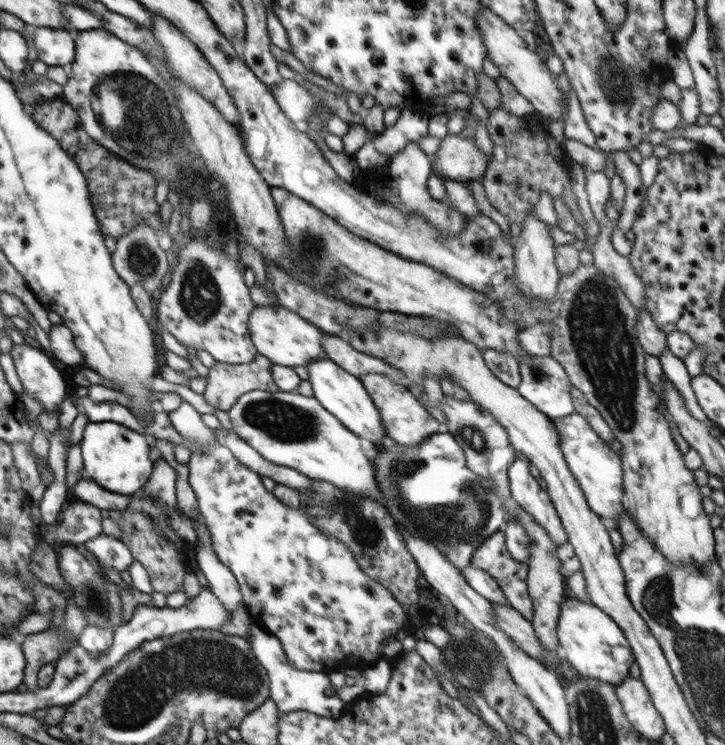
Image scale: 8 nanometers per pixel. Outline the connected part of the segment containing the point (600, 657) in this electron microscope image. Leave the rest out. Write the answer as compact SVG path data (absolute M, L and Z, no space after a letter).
M571 596L562 601L560 610L557 635L561 654L566 660L584 677L594 678L614 687L622 684L622 681L630 676L630 667L635 661L635 656L629 642L626 640L625 634L621 631L618 624L595 604L579 601Z

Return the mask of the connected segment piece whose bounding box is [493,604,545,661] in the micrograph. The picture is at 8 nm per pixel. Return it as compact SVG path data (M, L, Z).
M493 604L495 608L495 623L509 636L526 654L536 660L543 660L545 648L541 645L539 636L533 624L524 618L520 612L503 604Z

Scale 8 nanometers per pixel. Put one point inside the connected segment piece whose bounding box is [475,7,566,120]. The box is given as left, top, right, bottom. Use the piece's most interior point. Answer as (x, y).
(524, 68)

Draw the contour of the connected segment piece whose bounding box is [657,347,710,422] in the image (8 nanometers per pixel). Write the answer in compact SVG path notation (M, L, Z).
M668 347L657 357L660 359L665 377L679 389L679 393L685 400L685 407L690 411L690 414L700 422L709 422L709 418L697 403L695 392L691 387L691 376L686 371L684 361L678 358Z

